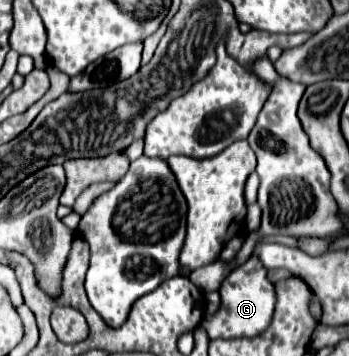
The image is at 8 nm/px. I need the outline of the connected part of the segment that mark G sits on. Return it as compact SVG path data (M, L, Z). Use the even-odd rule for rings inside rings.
M251 256L243 266L233 270L221 284L221 306L213 316L205 316L201 328L207 332L209 340L215 338L253 338L269 326L275 308L275 290L267 278L267 270L259 258Z

